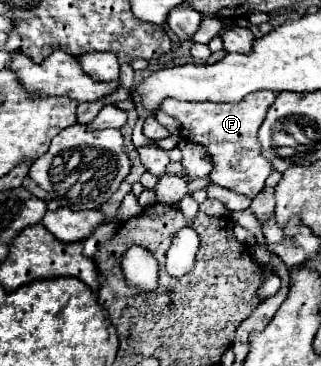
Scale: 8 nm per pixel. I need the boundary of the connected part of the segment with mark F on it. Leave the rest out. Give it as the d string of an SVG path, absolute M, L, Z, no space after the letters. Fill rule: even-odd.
M256 91L256 93L246 95L238 103L178 101L178 99L168 97L162 101L160 111L180 121L182 125L180 133L184 139L198 143L208 151L214 163L214 169L210 173L212 183L232 189L236 193L242 193L248 199L254 199L262 191L268 175L272 173L270 161L262 157L260 147L258 147L258 127L262 125L274 99L276 99L274 91Z

